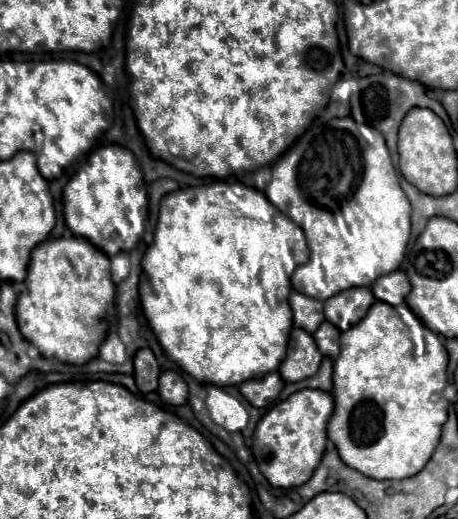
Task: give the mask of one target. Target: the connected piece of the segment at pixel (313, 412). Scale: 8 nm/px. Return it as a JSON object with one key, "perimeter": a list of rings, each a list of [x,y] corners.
{"perimeter":[[[304,388],[276,404],[258,422],[252,454],[260,472],[274,488],[296,488],[310,480],[326,450],[326,420],[330,412],[334,412],[334,398],[330,392]]]}

